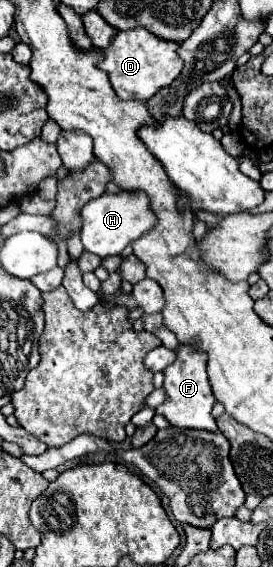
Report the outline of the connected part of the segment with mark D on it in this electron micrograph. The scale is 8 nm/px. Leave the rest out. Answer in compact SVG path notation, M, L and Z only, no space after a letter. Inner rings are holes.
M141 28L117 32L113 44L103 50L105 60L101 62L101 70L109 74L113 90L119 98L147 102L161 88L171 86L171 82L181 74L183 62L181 58L177 58L177 46L179 44L157 38L155 34L149 34L149 30Z

